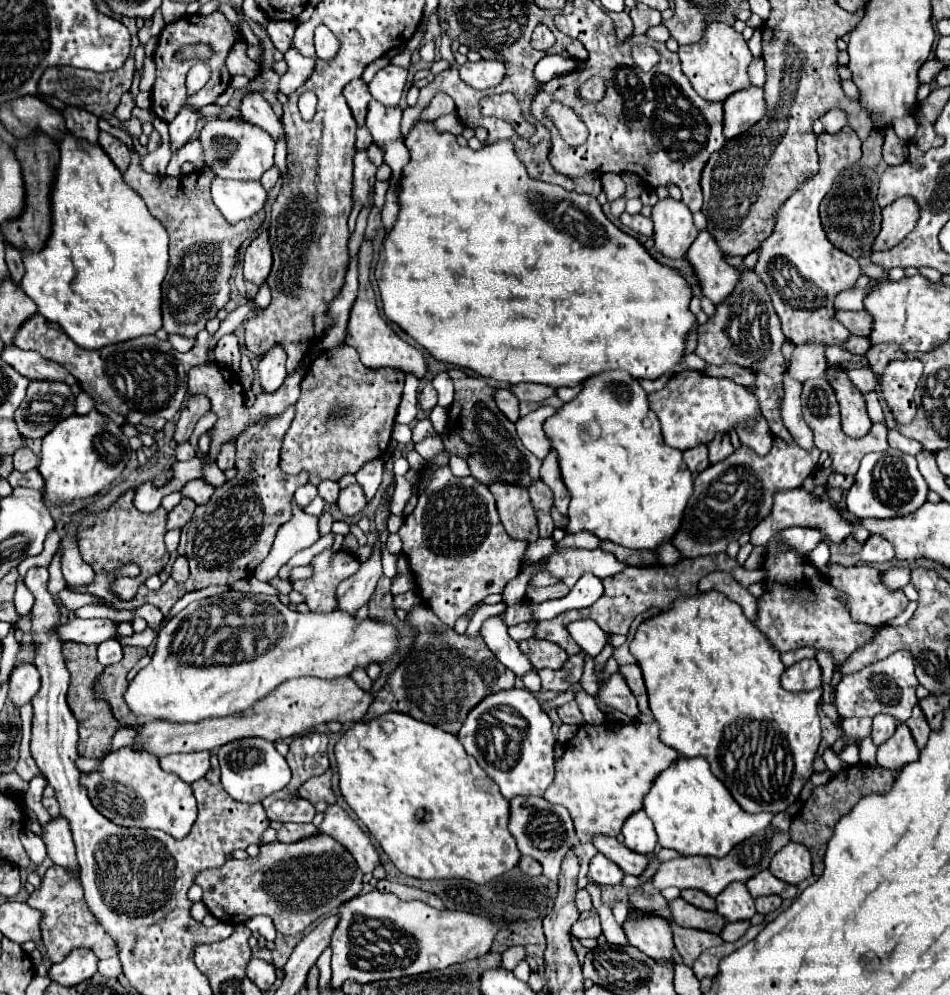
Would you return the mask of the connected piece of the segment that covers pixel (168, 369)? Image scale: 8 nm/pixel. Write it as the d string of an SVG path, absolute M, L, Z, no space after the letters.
M263 284L251 302L229 312L227 320L221 322L221 328L215 336L209 336L209 332L205 332L205 330L199 332L197 346L187 354L177 352L171 346L171 342L163 342L157 336L135 338L131 342L113 344L113 346L107 346L101 350L83 350L83 348L75 346L75 342L71 342L71 338L67 338L67 334L63 334L61 330L49 328L47 320L41 314L37 314L27 324L23 324L23 330L19 330L19 334L15 336L15 346L23 348L23 350L35 350L45 360L53 360L53 362L61 364L65 370L69 370L79 380L81 388L89 396L93 396L97 410L101 414L109 416L119 426L125 426L125 424L137 426L141 422L141 418L149 416L149 414L159 414L165 420L173 420L175 414L181 410L181 404L187 396L189 368L203 364L207 360L209 348L223 334L231 334L245 320L245 316L251 310L267 308L269 300L271 300L269 286Z

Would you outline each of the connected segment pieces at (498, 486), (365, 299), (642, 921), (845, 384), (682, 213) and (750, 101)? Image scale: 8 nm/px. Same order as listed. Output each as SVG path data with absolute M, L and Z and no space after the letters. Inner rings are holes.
M491 482L489 490L497 500L497 510L507 534L517 540L525 538L527 542L535 542L539 538L537 518L527 490L507 482Z
M363 240L363 246L359 250L359 296L357 296L357 300L353 304L353 310L351 310L351 318L349 318L349 326L347 326L347 340L345 342L359 352L361 362L365 366L369 366L369 368L395 368L395 370L401 370L405 374L413 374L413 376L417 376L421 380L425 376L425 372L427 372L423 354L417 348L409 346L405 340L401 340L391 330L391 326L381 318L381 314L377 310L375 292L373 292L371 282L369 282L371 254L373 254L371 242Z
M635 918L631 930L627 930L629 944L639 948L653 960L673 962L673 930L665 918Z
M845 372L835 374L835 378L827 378L833 386L841 410L841 426L851 438L861 438L871 430L871 420L865 410L863 394L853 386Z
M673 198L659 200L653 208L655 224L655 248L667 258L683 258L697 238L697 228L691 218L691 210Z
M751 86L739 94L733 94L727 102L723 102L723 110L723 136L725 140L733 140L765 116L763 88Z

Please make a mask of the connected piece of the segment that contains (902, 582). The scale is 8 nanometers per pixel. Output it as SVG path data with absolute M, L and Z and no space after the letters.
M895 566L895 568L889 568L885 572L881 572L881 580L887 584L889 590L901 590L909 584L911 580L911 574L909 574L909 568L907 566Z

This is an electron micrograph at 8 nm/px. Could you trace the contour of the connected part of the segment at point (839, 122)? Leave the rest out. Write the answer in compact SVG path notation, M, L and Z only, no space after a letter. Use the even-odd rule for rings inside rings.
M835 108L835 110L829 110L821 122L825 124L827 132L835 134L837 130L841 130L841 128L847 126L847 114L841 108Z

